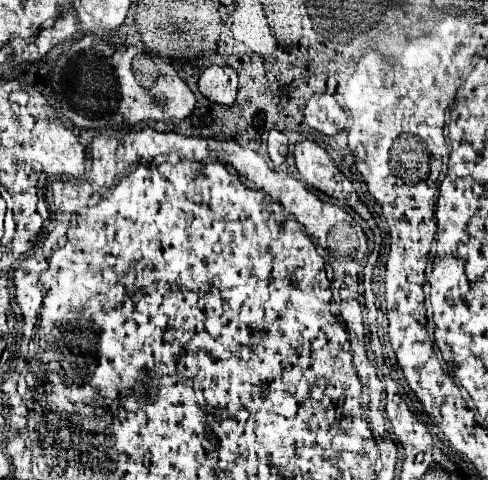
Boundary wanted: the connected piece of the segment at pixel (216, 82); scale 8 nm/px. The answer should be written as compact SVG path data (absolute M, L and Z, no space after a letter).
M209 66L199 78L199 90L209 102L231 106L237 96L237 72L229 66Z

